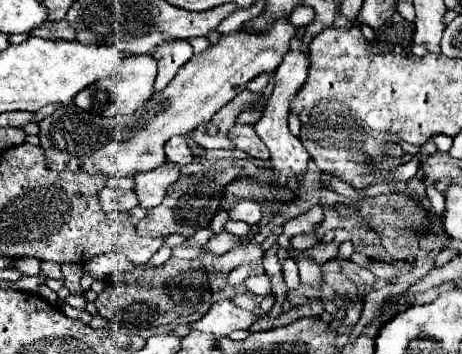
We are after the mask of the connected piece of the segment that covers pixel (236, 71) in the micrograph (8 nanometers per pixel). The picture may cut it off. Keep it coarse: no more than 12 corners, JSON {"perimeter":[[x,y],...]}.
{"perimeter":[[296,31],[220,35],[134,115],[38,121],[52,171],[134,177],[274,73]]}

